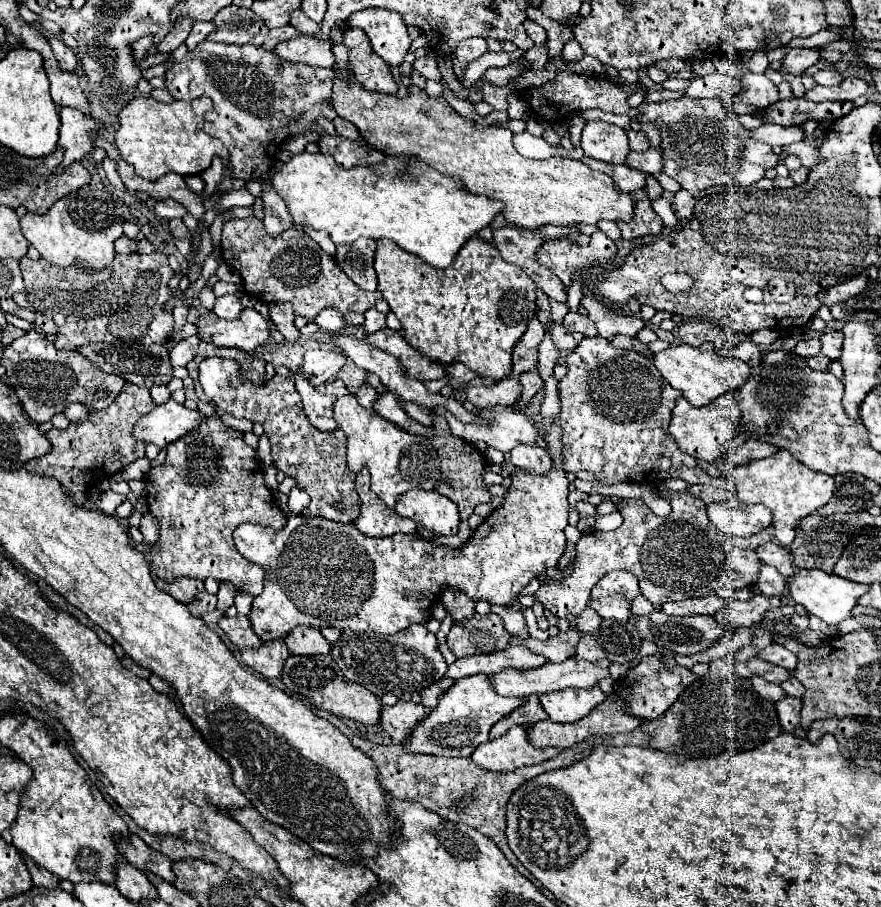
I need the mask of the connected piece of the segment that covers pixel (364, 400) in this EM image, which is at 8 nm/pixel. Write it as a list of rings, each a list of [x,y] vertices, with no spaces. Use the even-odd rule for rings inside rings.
[[[362,385],[362,387],[360,387],[360,391],[356,393],[356,397],[358,397],[358,403],[360,403],[362,407],[366,407],[366,409],[374,411],[374,401],[378,399],[378,393],[376,393],[372,387]]]

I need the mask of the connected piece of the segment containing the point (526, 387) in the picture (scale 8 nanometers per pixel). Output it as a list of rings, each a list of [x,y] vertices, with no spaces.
[[[536,371],[520,375],[520,383],[522,383],[522,399],[520,399],[518,403],[526,403],[526,401],[530,401],[530,399],[542,389],[542,385],[544,385],[544,381],[540,379],[540,375],[538,375]]]

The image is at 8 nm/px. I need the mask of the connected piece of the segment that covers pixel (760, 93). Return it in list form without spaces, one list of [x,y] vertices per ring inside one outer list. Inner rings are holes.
[[[746,73],[742,77],[744,91],[736,97],[732,97],[732,111],[740,115],[756,115],[762,113],[762,109],[768,109],[774,105],[774,101],[780,99],[778,87],[764,75],[764,73]]]

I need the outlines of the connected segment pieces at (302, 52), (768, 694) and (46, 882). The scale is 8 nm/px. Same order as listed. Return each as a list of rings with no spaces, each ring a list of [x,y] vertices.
[[[296,37],[292,41],[280,43],[274,53],[286,61],[302,61],[314,67],[332,67],[334,55],[330,51],[330,41],[318,41],[316,37]]]
[[[752,677],[752,685],[754,685],[754,689],[756,689],[756,691],[766,699],[766,701],[772,701],[772,703],[782,701],[782,697],[786,695],[784,689],[782,689],[780,685],[768,683],[768,681],[762,679],[762,677]]]
[[[24,857],[24,863],[26,863],[28,873],[32,877],[32,883],[36,887],[46,887],[46,889],[56,889],[58,887],[58,877],[54,877],[54,873],[48,873],[40,865],[34,865],[34,861],[30,861],[28,857]]]

